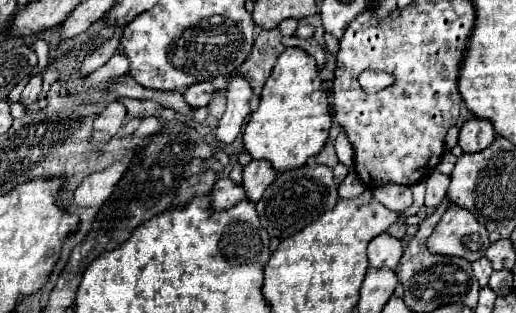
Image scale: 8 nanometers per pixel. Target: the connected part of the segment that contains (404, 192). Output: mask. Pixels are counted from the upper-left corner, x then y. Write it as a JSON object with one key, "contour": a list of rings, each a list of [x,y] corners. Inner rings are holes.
{"contour":[[[385,184],[381,188],[375,188],[371,194],[377,202],[381,202],[383,206],[387,206],[389,210],[395,210],[395,212],[403,212],[403,210],[411,208],[411,204],[413,204],[413,196],[411,196],[409,186]]]}

